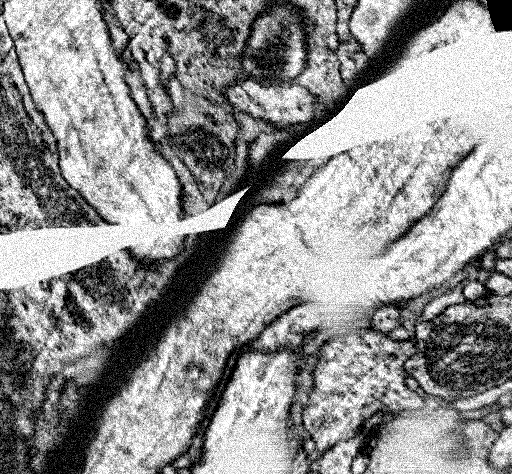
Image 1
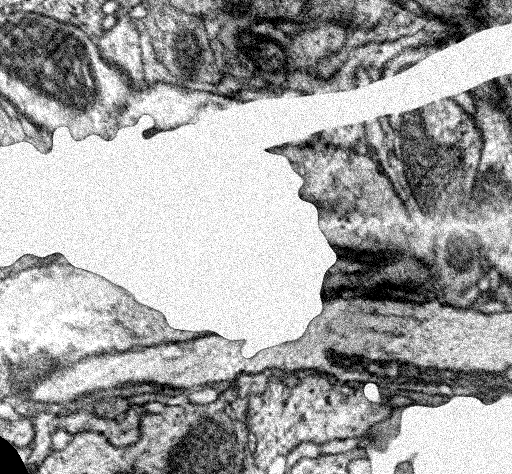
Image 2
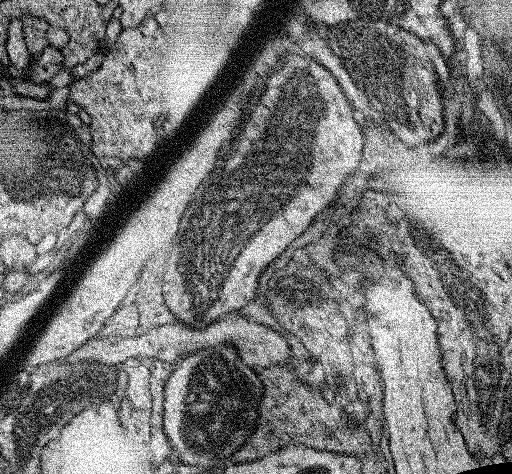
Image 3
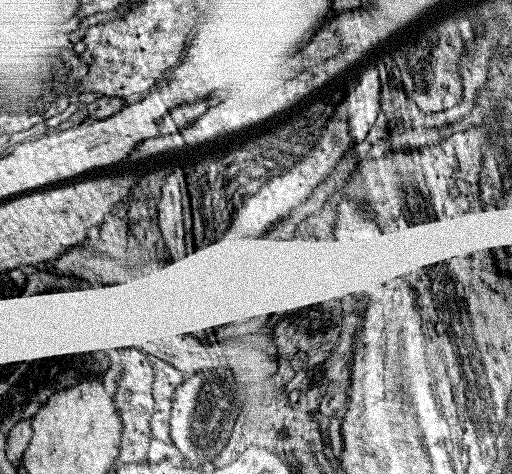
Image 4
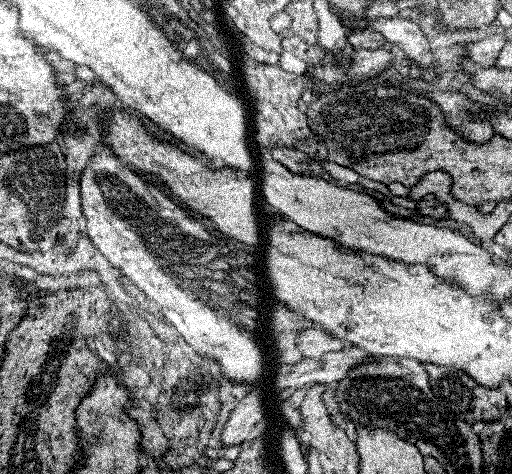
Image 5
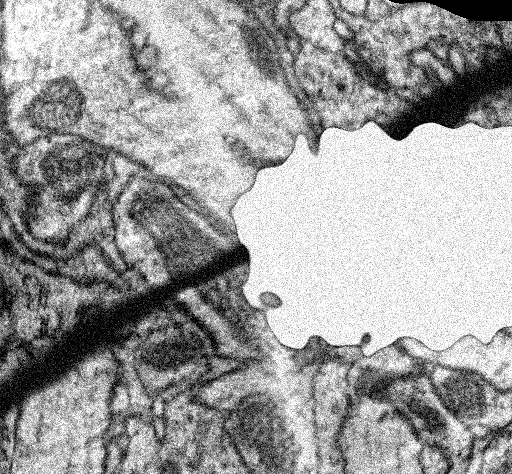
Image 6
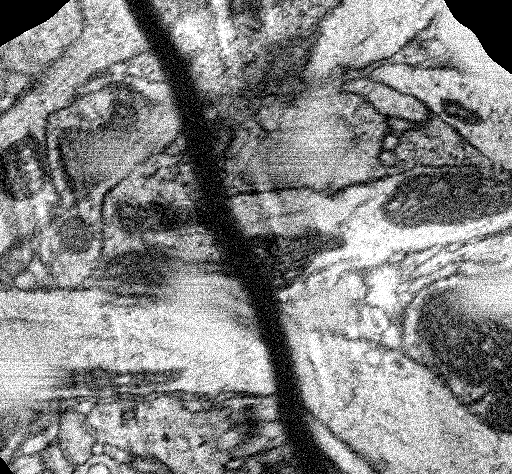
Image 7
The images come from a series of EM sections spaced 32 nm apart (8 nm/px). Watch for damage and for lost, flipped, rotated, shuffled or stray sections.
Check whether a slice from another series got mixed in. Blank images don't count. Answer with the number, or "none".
none

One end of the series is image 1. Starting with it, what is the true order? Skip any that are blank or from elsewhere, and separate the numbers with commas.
1, 6, 4, 3, 5, 2, 7

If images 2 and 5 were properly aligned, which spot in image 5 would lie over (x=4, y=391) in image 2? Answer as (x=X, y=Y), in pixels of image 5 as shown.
(x=498, y=275)

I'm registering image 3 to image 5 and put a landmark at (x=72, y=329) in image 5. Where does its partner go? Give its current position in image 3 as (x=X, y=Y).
(x=422, y=242)

